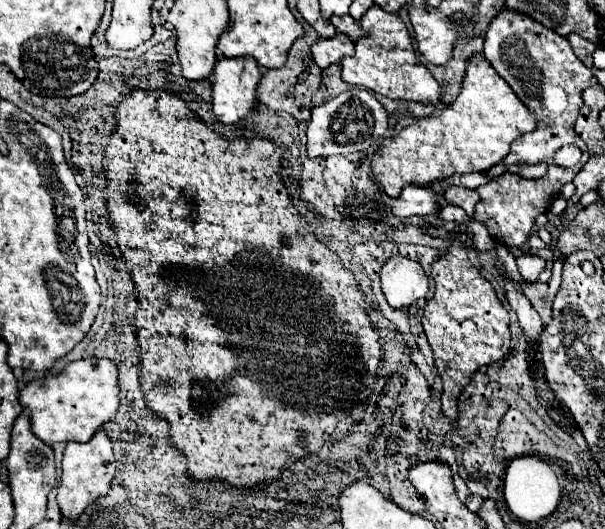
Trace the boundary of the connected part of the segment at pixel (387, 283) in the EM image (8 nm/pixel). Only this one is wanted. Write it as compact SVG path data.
M393 256L381 268L381 288L391 308L403 310L425 298L429 290L429 280L419 262Z

